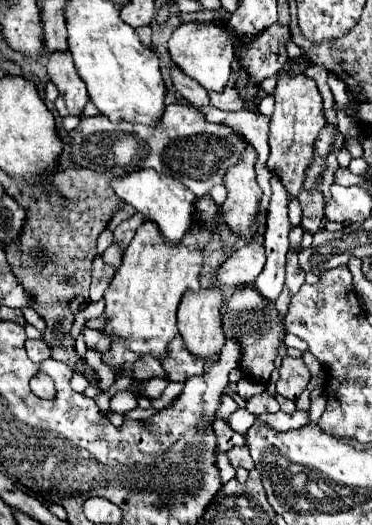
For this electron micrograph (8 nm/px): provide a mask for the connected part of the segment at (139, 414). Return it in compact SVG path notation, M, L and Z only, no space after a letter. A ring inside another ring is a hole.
M136 407L135 409L126 412L124 416L127 419L143 420L150 418L151 416L153 416L153 414L156 414L157 412L158 410L155 410L152 407L149 407L148 409Z

